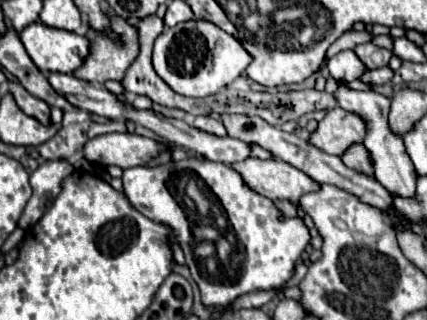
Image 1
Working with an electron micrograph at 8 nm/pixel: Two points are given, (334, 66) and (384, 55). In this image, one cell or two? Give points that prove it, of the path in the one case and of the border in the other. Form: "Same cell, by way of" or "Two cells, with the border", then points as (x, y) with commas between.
Two cells, with the border (354, 50), (356, 52), (356, 55), (360, 58), (360, 61), (362, 61), (364, 67), (366, 67), (367, 70)

